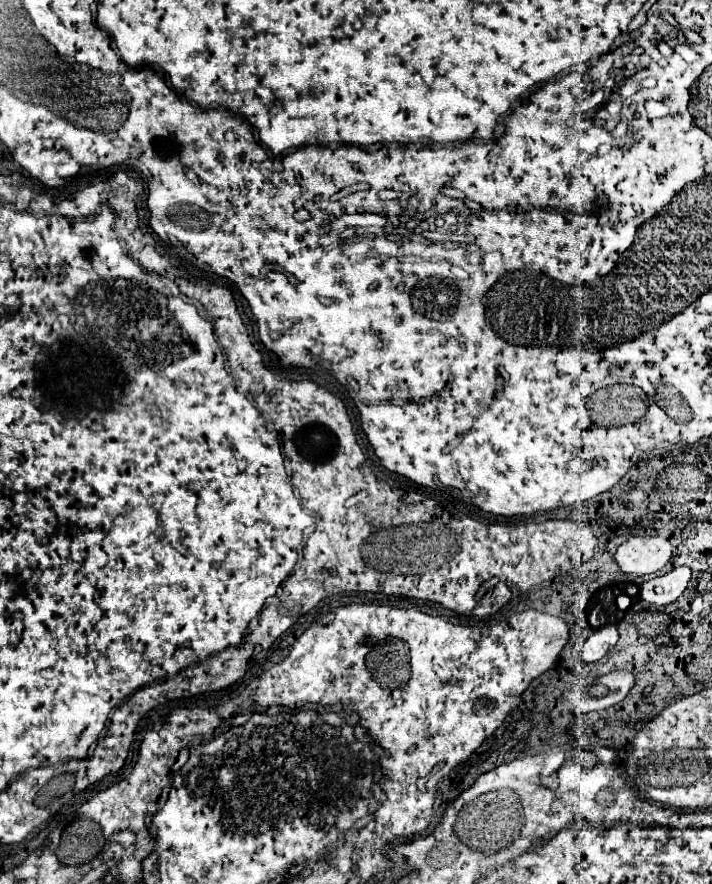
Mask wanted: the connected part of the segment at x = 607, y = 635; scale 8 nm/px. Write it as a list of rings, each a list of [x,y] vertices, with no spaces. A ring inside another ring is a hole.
[[[605,625],[605,627],[593,631],[593,635],[581,647],[581,659],[585,663],[599,661],[617,643],[617,639],[619,639],[619,633],[617,633],[615,625]]]

